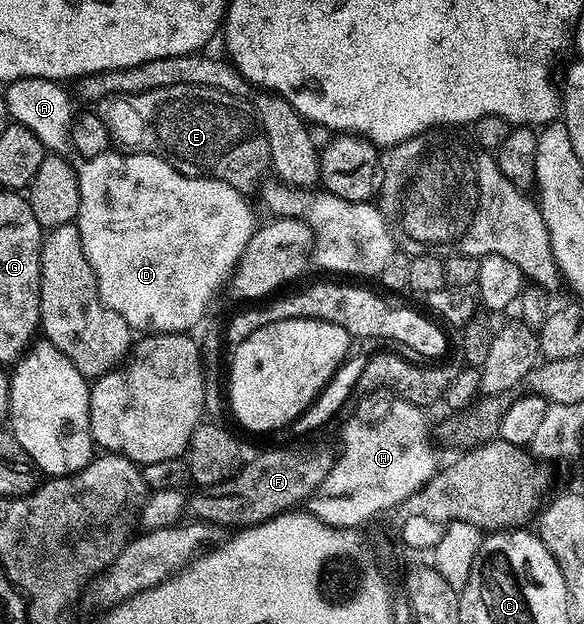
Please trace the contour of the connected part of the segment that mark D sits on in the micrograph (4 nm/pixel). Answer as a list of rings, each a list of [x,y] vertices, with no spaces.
[[[109,150],[98,154],[98,158],[85,160],[76,168],[76,177],[80,186],[80,209],[75,218],[76,229],[82,238],[82,250],[86,254],[86,262],[96,275],[96,285],[100,291],[102,302],[118,314],[130,325],[133,330],[140,334],[159,334],[161,332],[187,333],[208,312],[208,307],[216,300],[216,295],[231,281],[236,264],[242,258],[246,246],[250,242],[254,231],[252,224],[252,208],[249,201],[240,195],[226,182],[211,180],[209,176],[187,176],[176,169],[169,160],[163,160],[149,152],[128,152],[125,154],[120,150]]]

